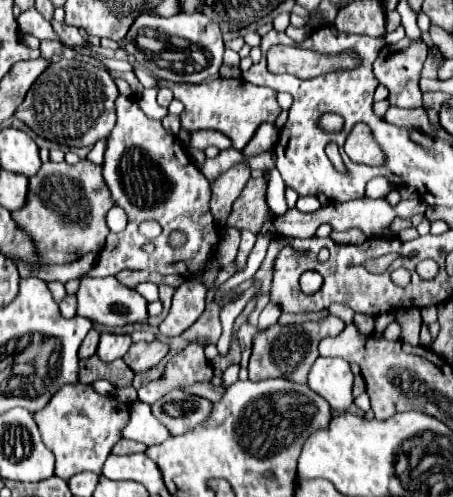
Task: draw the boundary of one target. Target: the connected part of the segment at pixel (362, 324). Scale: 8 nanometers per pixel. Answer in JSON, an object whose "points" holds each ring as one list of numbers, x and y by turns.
{"points":[[356,313,353,321,360,334,369,335,375,331,375,316]]}

